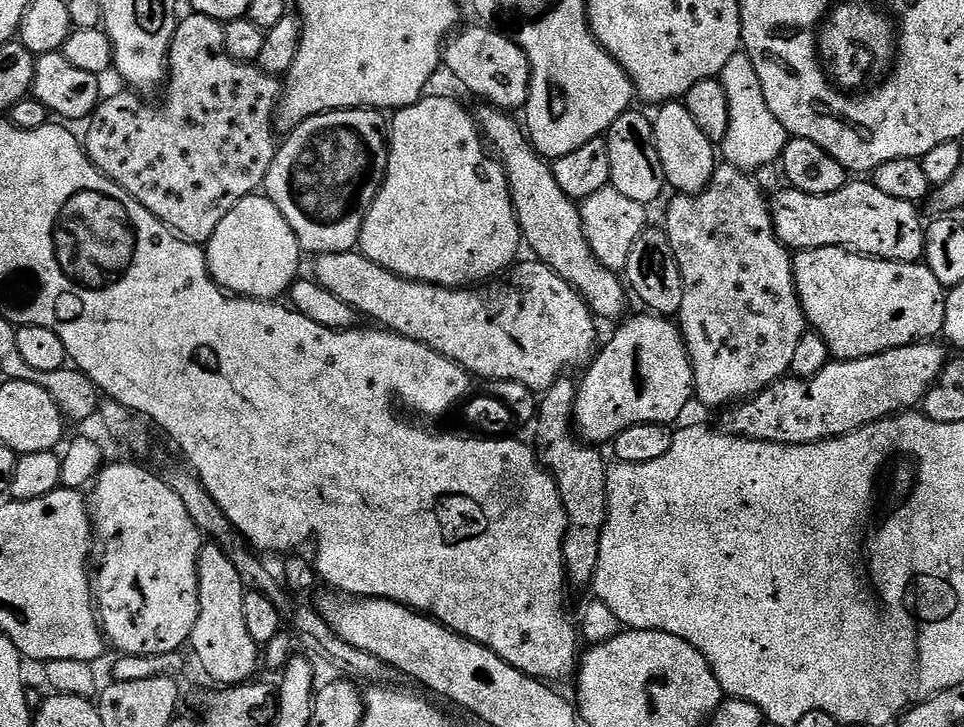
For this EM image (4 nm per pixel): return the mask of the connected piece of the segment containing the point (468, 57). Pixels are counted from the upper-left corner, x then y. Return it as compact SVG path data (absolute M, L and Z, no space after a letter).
M492 26L468 28L447 41L442 64L468 92L473 92L485 105L505 110L523 109L528 102L532 67L515 39Z

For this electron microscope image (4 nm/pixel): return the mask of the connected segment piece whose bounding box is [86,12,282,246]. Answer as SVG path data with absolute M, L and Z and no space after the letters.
M192 12L188 17L181 19L176 25L176 33L172 39L172 45L168 51L168 74L166 77L166 91L163 93L164 105L161 108L155 108L152 104L147 104L143 95L137 94L132 90L123 90L117 96L101 99L96 106L96 111L90 117L88 128L88 140L86 136L86 151L88 156L94 162L94 166L102 174L109 176L126 194L130 194L154 218L158 218L167 228L171 228L178 236L185 240L192 241L193 244L201 246L207 245L208 239L218 230L218 222L238 206L247 196L259 193L264 186L264 179L270 170L270 166L276 157L278 147L278 133L276 131L276 107L280 104L282 95L282 84L275 76L268 76L255 63L247 60L236 60L229 54L226 48L226 34L224 33L224 24L214 18L206 18L202 14Z

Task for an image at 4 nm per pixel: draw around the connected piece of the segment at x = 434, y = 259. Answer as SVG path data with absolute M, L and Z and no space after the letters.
M425 95L416 104L409 108L399 109L396 117L390 120L390 143L388 145L388 169L384 175L384 185L380 187L380 193L374 198L374 202L368 207L366 218L362 222L360 231L359 251L370 262L390 270L395 276L401 276L407 280L417 280L427 284L440 284L443 288L466 288L487 282L500 275L501 272L517 263L516 256L522 252L522 237L520 235L520 223L516 221L516 211L512 205L512 195L508 189L508 179L504 173L504 166L499 160L493 158L486 151L486 141L476 123L475 115L467 112L456 100L448 96Z

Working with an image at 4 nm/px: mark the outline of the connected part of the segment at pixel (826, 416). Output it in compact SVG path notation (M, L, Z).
M936 342L907 344L861 360L829 362L819 374L808 380L781 378L739 406L729 407L723 413L722 428L729 436L745 436L747 440L765 440L779 444L813 444L819 440L835 440L837 436L857 432L859 428L872 424L875 420L885 420L888 416L915 409L930 391L934 381L940 377L945 363L946 355Z

